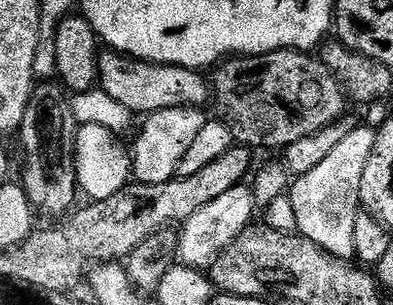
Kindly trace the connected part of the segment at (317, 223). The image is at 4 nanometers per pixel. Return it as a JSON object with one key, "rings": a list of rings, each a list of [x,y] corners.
{"rings":[[[357,125],[310,173],[299,176],[291,184],[290,198],[294,205],[294,215],[299,234],[305,235],[314,245],[326,253],[340,259],[355,260],[354,221],[362,210],[360,206],[360,186],[366,161],[374,149],[376,131],[367,125]]]}

